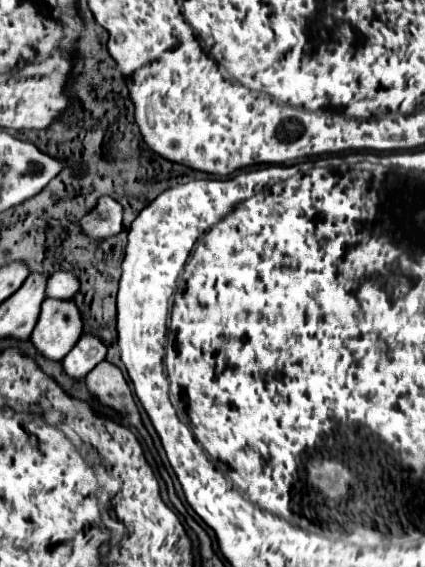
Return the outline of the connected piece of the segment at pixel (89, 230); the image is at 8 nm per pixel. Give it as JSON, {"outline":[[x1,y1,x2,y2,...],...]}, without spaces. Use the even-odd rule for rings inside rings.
{"outline":[[101,197,97,207,83,217,83,233,87,233,93,239,107,239,111,235,117,235,123,229,123,207,111,199,111,197]]}

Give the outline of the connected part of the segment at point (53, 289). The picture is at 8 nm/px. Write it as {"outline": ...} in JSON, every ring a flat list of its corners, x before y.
{"outline":[[59,271,59,273,53,273,49,277,49,283,47,283,47,297,53,297,53,299,71,299,77,291,79,291,79,279,77,275,69,273,69,271]]}

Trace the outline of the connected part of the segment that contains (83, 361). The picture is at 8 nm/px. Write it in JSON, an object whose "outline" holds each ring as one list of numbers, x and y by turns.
{"outline":[[83,333,77,345,63,359,63,367,71,377,85,377,97,363,101,363,107,355,107,347,93,333]]}

